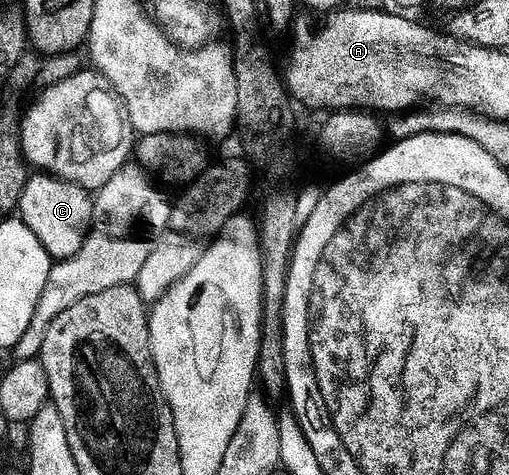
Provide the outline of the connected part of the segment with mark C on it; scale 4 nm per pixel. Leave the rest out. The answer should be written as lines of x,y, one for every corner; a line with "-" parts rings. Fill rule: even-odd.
33,174
23,190
19,216
58,262
71,259
81,250
86,229
93,223
93,205
94,197
78,184
70,184
48,174

